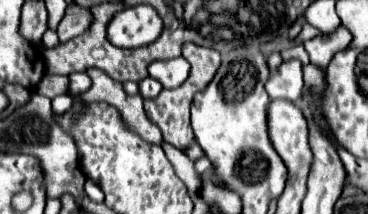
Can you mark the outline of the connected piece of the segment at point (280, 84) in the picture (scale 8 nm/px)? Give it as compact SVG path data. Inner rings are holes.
M300 60L282 62L280 68L274 74L270 74L266 82L266 92L272 100L284 98L284 100L298 102L302 96L302 90L304 90L304 82L302 82L302 62Z

